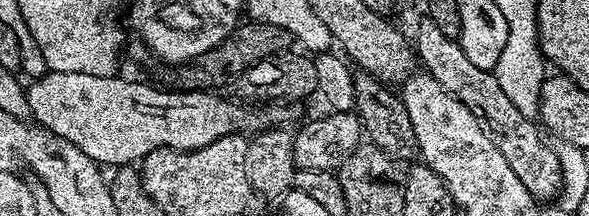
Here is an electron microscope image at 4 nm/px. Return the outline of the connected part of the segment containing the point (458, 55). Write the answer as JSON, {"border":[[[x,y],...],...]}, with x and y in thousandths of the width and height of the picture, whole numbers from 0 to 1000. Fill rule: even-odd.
{"border":[[[718,93],[706,130],[701,227],[716,319],[735,370],[742,370],[742,389],[749,389],[756,426],[783,463],[783,481],[789,481],[789,500],[796,500],[796,519],[803,519],[813,551],[830,648],[837,648],[837,685],[844,685],[844,704],[857,722],[864,778],[871,778],[871,815],[878,815],[878,833],[891,852],[902,912],[910,926],[941,921],[956,856],[949,718],[922,662],[922,639],[915,625],[917,588],[908,588],[910,569],[903,551],[871,500],[871,463],[864,463],[864,444],[851,426],[851,389],[844,389],[839,338],[801,296],[796,259],[789,259],[789,241],[779,218],[778,190],[756,167],[756,148],[749,148],[749,130],[742,130],[742,111],[730,93]]]}

